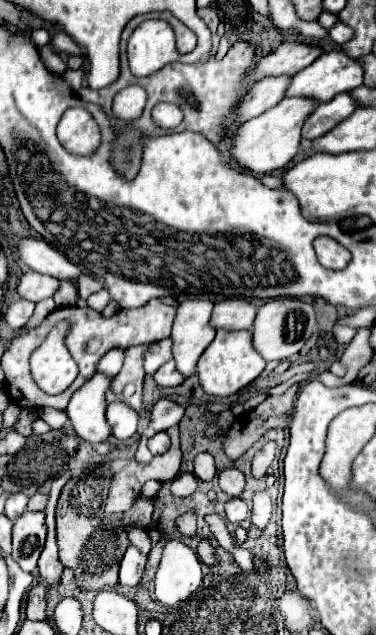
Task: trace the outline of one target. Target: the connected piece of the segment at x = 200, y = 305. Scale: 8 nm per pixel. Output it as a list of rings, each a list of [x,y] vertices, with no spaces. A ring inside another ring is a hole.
[[[186,300],[178,306],[174,324],[172,324],[172,358],[176,370],[184,378],[190,378],[196,370],[196,362],[208,344],[214,340],[214,330],[210,326],[212,314],[210,300]]]

